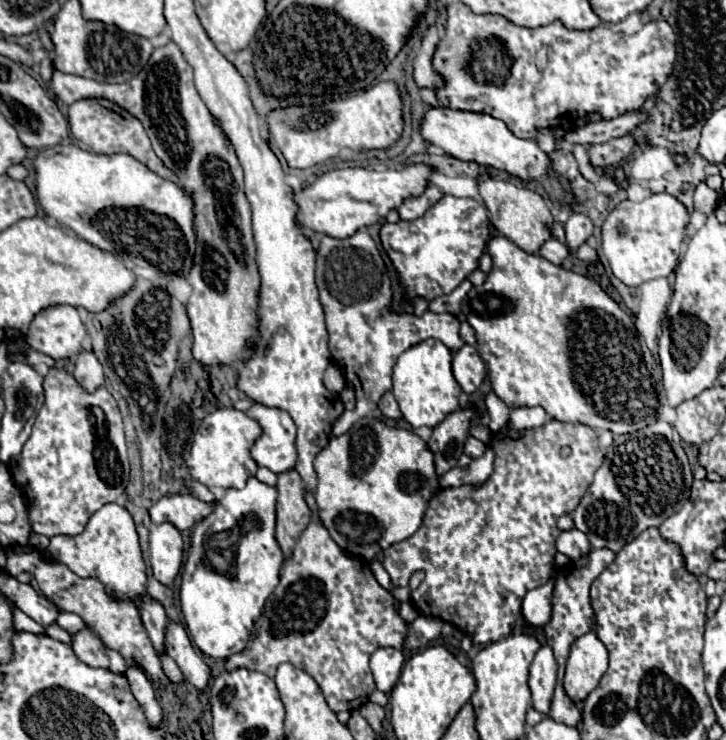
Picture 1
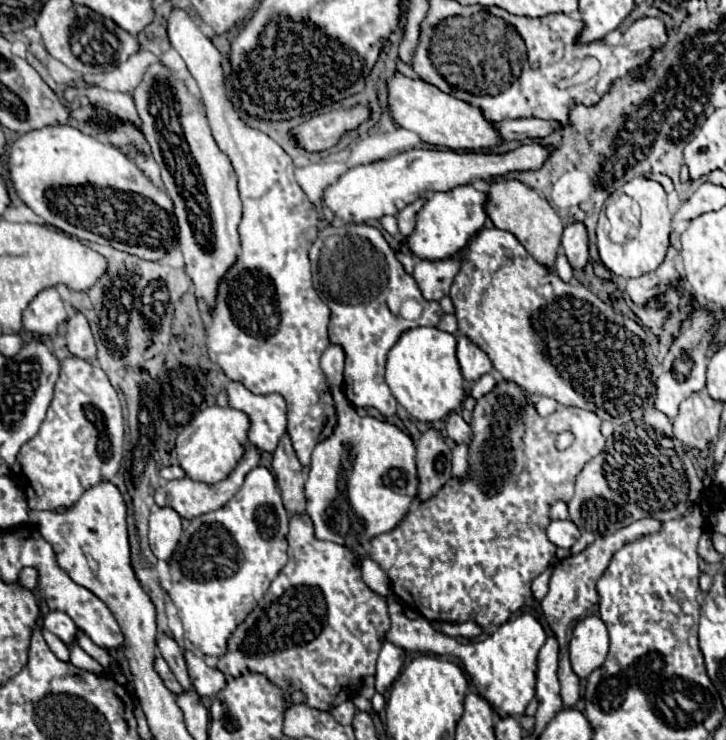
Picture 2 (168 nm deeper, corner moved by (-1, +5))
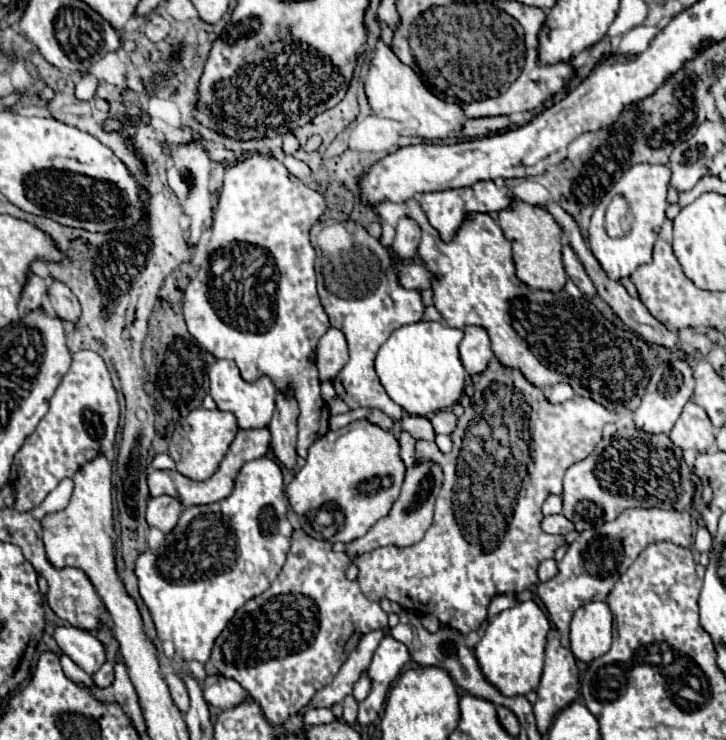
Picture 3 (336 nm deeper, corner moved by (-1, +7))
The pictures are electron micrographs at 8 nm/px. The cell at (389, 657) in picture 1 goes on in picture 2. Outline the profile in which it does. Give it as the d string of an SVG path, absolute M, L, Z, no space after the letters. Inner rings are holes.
M383 643L377 659L377 671L375 671L375 689L379 693L389 691L403 663L405 663L405 651L393 643Z

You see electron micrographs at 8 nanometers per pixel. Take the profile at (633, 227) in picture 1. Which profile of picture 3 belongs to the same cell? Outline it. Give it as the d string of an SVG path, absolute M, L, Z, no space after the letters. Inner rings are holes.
M647 163L633 165L631 169L627 169L627 173L623 173L623 177L613 185L613 189L607 193L607 197L595 209L595 213L591 217L591 225L589 225L589 247L591 247L593 255L597 257L597 261L601 263L601 267L605 269L605 273L609 275L609 279L629 277L639 265L645 265L647 261L651 261L655 237L659 235L663 221L667 219L665 211L669 207L669 201L667 201L669 179L671 179L671 169L665 165L647 165ZM615 193L623 193L633 211L631 231L623 239L611 239L603 227L607 203Z

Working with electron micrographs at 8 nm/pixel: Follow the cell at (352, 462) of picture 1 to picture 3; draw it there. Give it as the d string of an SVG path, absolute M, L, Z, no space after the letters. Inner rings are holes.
M359 419L335 433L329 431L311 445L305 467L287 485L287 497L307 535L329 543L351 543L363 537L375 521L387 517L403 479L405 465L399 457L397 437L367 419Z

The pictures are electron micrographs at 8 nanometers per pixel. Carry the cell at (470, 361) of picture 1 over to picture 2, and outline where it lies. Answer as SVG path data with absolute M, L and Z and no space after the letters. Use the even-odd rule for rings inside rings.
M465 335L457 337L457 359L461 365L461 373L467 381L477 381L481 375L489 373L493 367L487 353Z

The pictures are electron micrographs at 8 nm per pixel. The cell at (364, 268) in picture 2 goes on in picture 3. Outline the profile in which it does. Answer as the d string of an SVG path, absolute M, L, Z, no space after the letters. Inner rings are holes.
M355 221L341 223L351 235L351 243L343 245L339 253L323 253L317 247L317 291L323 303L325 313L329 315L331 327L345 333L349 343L349 361L343 371L333 381L337 395L347 401L351 409L355 407L375 407L387 413L393 421L403 417L403 409L389 399L383 385L375 373L375 355L377 349L387 341L387 337L401 325L417 323L423 319L425 305L417 289L403 289L395 273L395 257L373 239L363 225Z

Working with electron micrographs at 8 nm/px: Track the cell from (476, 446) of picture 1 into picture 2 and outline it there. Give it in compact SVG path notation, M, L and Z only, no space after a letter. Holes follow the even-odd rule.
M451 413L449 419L445 421L445 433L449 439L453 439L455 443L467 443L467 439L471 439L471 429L469 425L463 421L461 415Z

